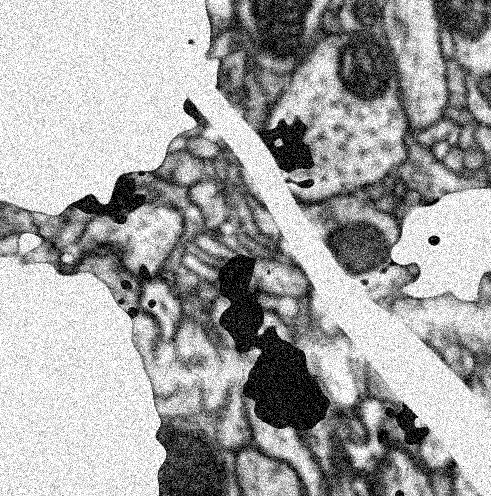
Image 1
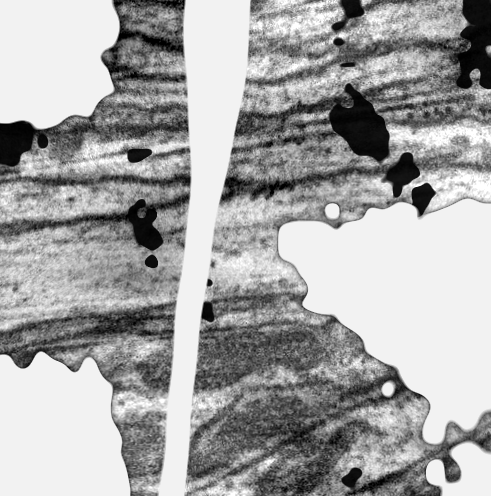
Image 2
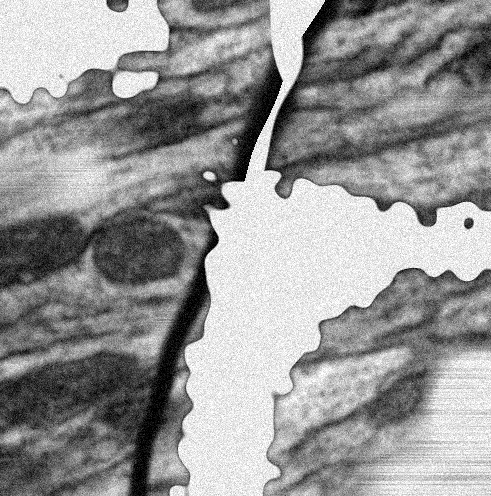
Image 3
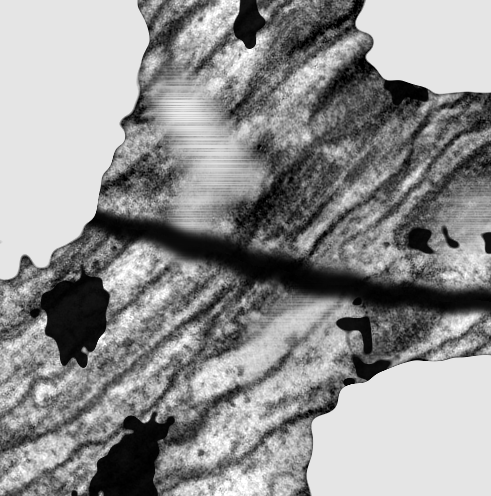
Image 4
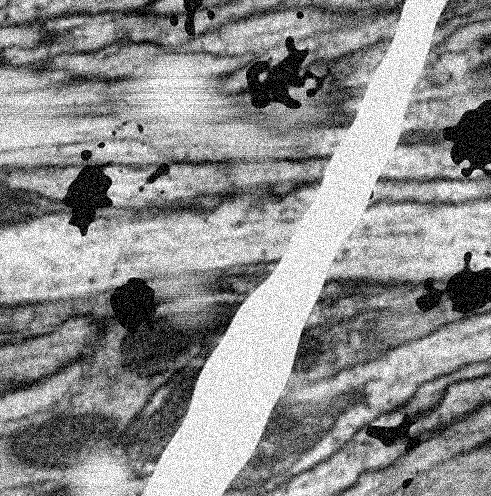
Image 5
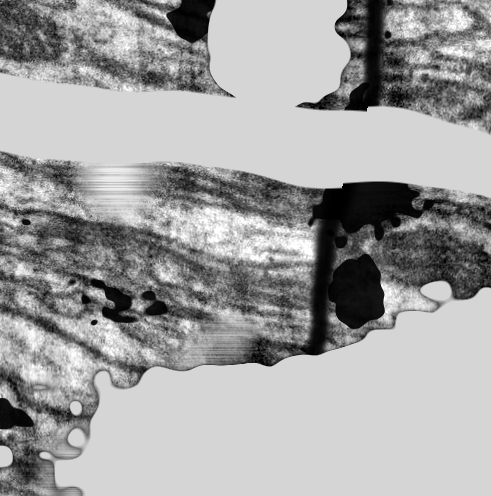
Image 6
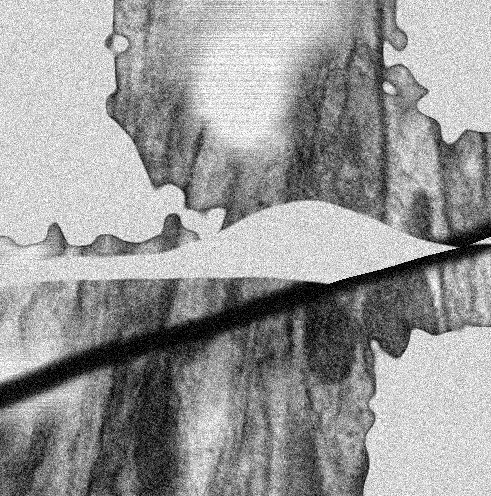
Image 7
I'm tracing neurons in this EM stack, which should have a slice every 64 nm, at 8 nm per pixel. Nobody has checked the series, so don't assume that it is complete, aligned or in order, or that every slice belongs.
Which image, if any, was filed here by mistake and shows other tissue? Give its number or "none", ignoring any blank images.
1

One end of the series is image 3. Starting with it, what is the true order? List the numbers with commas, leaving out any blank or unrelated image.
3, 4, 6, 7, 5, 2

